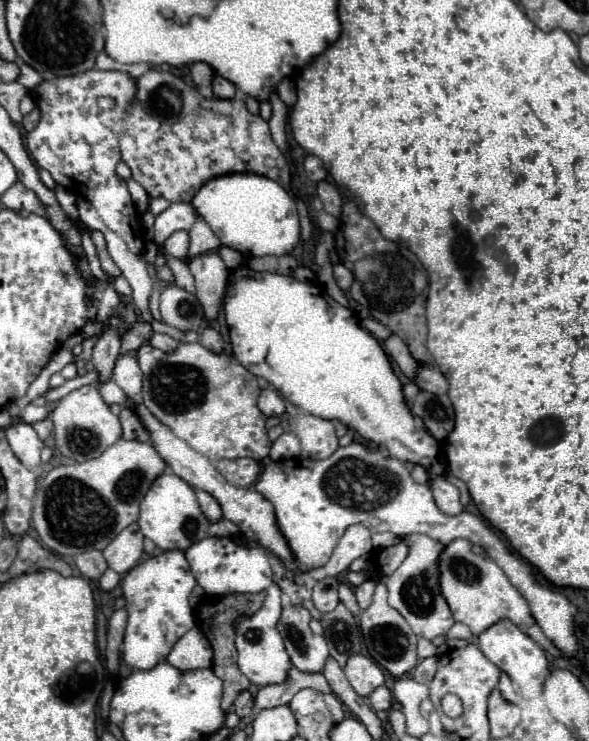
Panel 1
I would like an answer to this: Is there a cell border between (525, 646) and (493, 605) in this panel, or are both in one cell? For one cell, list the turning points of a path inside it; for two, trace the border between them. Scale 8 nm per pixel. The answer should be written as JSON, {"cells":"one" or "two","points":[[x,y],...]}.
{"cells":"two","points":[[475,639],[481,636],[482,632],[488,630],[490,626],[500,622],[500,620],[510,620],[512,624],[516,624],[516,626],[524,629]]}

